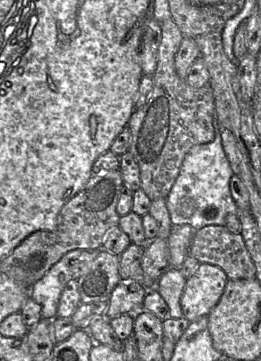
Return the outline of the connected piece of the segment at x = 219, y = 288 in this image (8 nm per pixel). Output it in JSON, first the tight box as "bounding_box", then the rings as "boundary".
{"bounding_box":[180,263,228,322],"boundary":[[[200,263],[195,273],[187,279],[180,299],[183,316],[189,322],[208,316],[219,302],[228,280],[227,275],[221,268],[207,263]]]}

